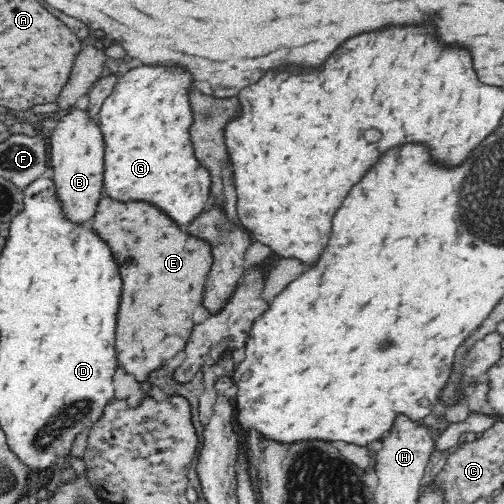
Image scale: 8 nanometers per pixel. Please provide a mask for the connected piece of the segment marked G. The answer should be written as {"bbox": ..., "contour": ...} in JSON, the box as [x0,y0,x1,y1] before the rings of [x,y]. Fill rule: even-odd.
{"bbox":[97,64,212,228],"contour":[[[133,64],[122,78],[117,79],[112,94],[104,100],[98,112],[97,125],[104,141],[102,196],[114,202],[130,202],[142,200],[150,206],[164,212],[170,220],[174,220],[180,228],[198,218],[206,206],[212,209],[210,192],[210,177],[208,171],[200,166],[194,158],[190,146],[188,126],[192,120],[188,95],[190,76],[174,70],[174,68],[152,68],[142,64]]]}

